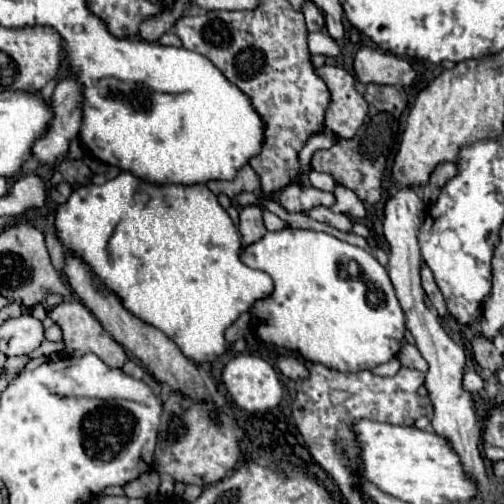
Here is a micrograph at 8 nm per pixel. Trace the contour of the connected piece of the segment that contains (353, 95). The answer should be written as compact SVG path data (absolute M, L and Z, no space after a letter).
M331 64L319 68L317 74L325 80L333 98L325 116L325 128L331 128L337 138L353 138L367 116L367 102L355 90L355 76Z

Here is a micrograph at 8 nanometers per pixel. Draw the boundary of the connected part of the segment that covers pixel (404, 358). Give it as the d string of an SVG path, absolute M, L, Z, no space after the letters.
M405 344L405 346L399 350L397 358L399 358L399 362L401 362L403 366L407 366L407 368L415 368L415 370L421 370L421 372L427 370L425 360L421 358L419 350L417 350L415 346L411 346L411 344Z

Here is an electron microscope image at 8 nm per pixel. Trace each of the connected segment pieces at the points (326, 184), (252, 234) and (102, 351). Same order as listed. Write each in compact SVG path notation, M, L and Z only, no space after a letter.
M311 170L309 172L309 182L313 188L319 188L319 190L325 190L325 192L333 192L335 190L335 182L329 174L321 174L317 170Z
M243 208L239 212L239 232L243 236L243 244L245 246L259 242L267 234L267 228L265 228L263 218L261 218L261 210L259 212L251 212L251 210Z
M71 300L71 302L61 302L51 314L49 314L63 330L63 340L65 340L65 354L67 356L85 356L85 354L97 354L107 366L111 368L121 368L127 360L125 348L115 342L99 324L99 320L91 314L91 310L87 306L83 306L79 300Z

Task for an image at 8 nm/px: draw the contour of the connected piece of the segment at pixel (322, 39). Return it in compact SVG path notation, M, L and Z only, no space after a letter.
M311 32L309 50L311 50L311 54L325 54L325 56L333 58L339 54L339 42L335 38L331 38L327 32Z

